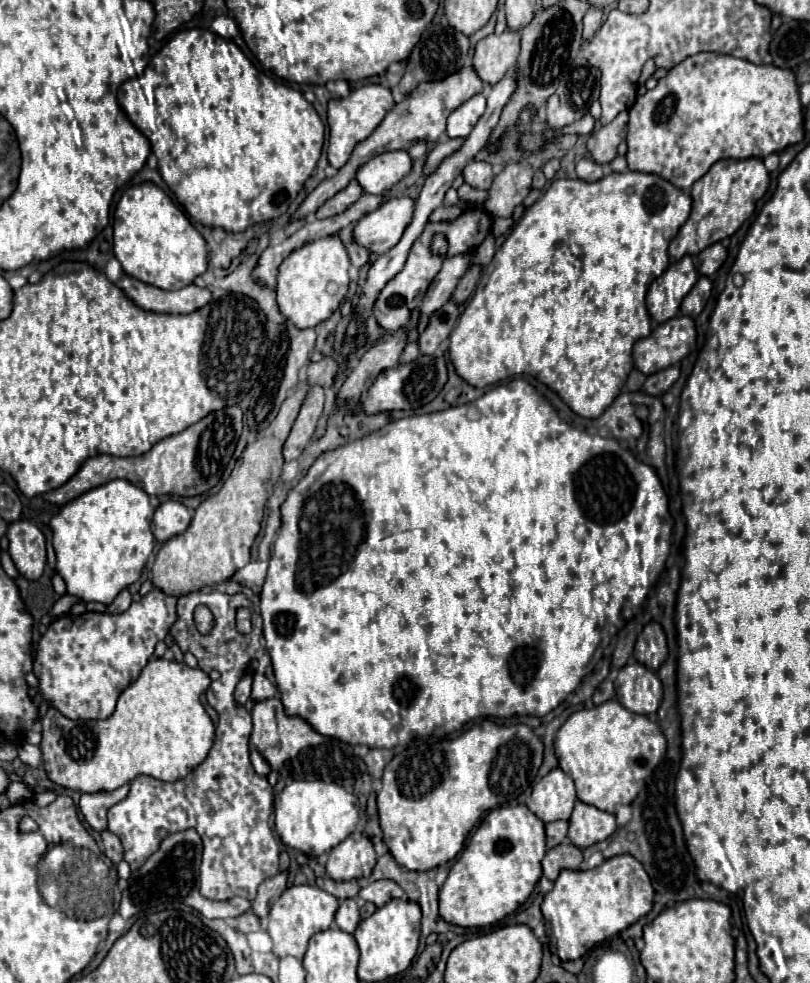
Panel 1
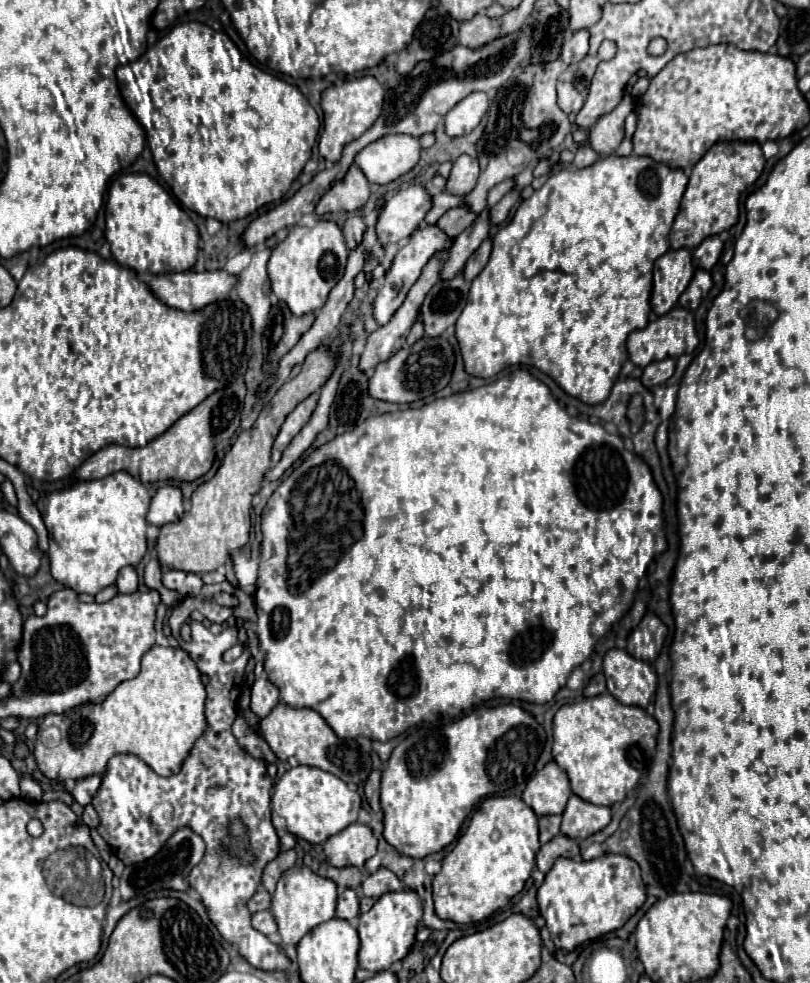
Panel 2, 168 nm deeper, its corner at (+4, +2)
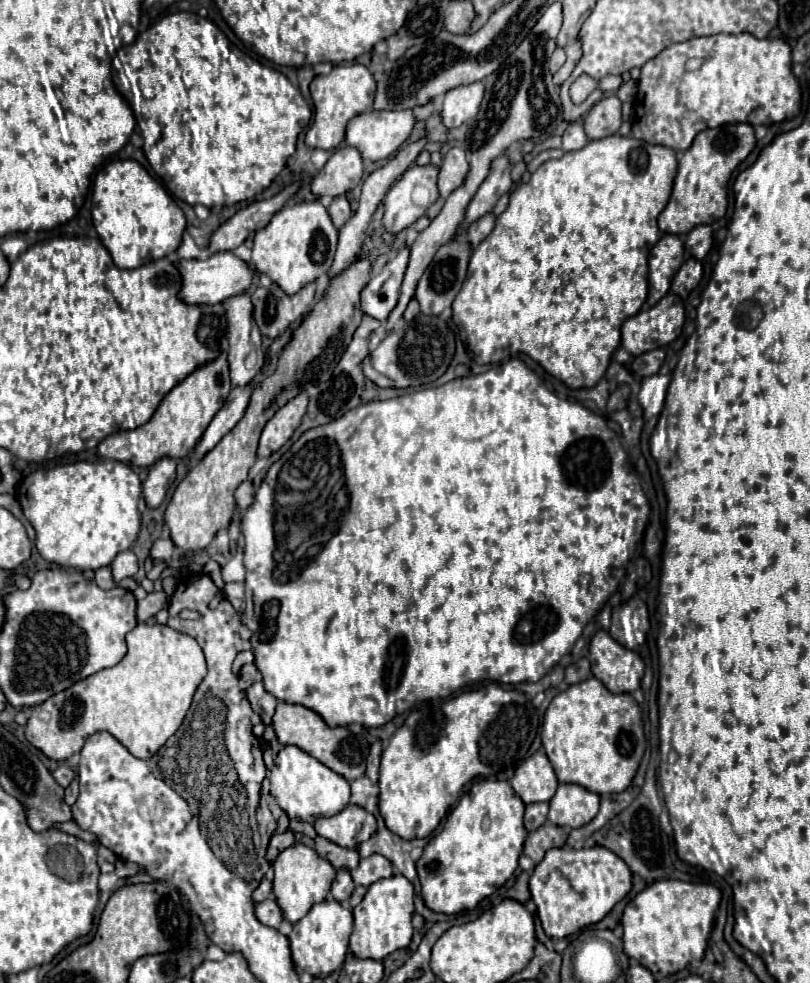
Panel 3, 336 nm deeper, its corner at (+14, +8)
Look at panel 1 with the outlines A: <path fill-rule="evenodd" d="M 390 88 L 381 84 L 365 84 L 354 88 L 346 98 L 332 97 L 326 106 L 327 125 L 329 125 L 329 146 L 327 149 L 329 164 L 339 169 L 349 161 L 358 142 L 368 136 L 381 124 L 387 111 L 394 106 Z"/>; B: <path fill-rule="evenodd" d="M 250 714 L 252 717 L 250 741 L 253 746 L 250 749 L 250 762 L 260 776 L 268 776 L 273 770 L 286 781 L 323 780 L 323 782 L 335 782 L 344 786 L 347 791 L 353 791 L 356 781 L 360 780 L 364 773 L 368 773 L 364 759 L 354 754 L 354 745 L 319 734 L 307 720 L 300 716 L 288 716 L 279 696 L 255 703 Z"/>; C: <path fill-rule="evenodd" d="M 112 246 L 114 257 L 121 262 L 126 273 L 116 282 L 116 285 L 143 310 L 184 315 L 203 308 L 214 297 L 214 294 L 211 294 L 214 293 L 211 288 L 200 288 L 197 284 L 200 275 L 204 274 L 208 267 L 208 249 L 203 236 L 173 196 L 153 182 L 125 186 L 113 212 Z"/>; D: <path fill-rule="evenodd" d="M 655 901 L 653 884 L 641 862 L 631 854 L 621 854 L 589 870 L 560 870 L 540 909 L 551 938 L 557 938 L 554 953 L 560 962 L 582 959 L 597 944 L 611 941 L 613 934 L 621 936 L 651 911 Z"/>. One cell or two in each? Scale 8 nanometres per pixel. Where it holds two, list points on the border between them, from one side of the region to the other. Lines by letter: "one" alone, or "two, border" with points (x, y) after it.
A: one
B: two, border (253, 746), (262, 757), (272, 769)
C: two, border (126, 275), (132, 275), (142, 281), (167, 290), (178, 289), (194, 281), (196, 282)
D: one

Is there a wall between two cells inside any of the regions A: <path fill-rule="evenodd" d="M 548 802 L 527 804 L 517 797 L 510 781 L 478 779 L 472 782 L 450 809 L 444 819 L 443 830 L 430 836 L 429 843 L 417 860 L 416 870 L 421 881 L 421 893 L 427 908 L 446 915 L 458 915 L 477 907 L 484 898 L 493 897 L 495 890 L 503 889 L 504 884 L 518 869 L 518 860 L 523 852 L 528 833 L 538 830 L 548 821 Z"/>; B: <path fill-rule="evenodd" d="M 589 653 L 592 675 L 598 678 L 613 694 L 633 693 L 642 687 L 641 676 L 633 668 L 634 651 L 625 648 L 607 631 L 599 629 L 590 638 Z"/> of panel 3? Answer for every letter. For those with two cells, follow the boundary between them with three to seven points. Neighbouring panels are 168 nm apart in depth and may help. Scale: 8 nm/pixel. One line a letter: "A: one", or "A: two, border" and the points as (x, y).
A: two, border (525, 805), (523, 825), (528, 832)
B: one

